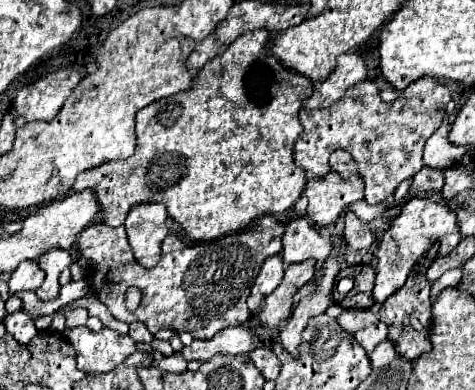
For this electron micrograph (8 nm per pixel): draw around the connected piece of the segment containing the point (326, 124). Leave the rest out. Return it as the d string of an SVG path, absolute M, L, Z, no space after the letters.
M419 78L411 82L395 102L383 102L373 82L363 80L351 86L343 98L323 110L299 110L303 124L301 136L293 146L293 160L305 172L325 176L331 171L329 156L341 148L349 152L357 164L357 174L365 182L367 204L385 200L405 178L415 176L423 168L423 146L441 126L451 92L435 78Z

